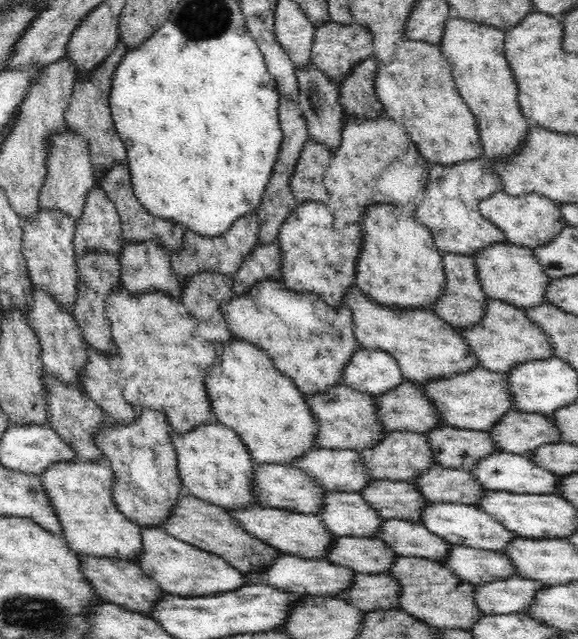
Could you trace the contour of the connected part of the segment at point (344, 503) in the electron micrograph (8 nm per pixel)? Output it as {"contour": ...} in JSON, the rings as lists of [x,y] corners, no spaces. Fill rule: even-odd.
{"contour":[[[326,491],[323,494],[323,507],[316,515],[334,537],[374,537],[377,528],[386,520],[369,506],[361,493],[346,491]]]}

